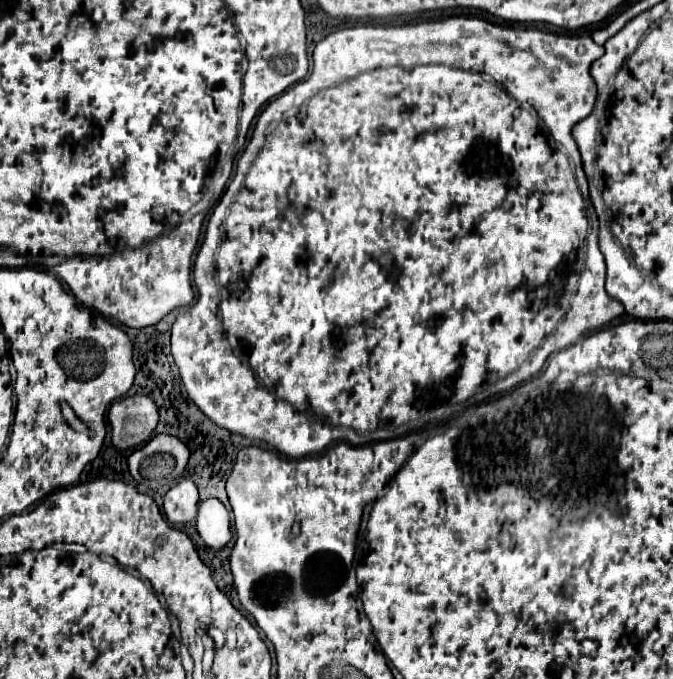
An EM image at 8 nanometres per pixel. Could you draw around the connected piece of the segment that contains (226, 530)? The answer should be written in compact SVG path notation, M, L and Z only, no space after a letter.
M215 498L201 502L197 514L197 530L209 548L225 548L231 542L231 522L227 508Z

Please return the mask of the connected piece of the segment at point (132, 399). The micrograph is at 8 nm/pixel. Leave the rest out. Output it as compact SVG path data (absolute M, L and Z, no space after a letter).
M127 396L111 404L109 424L113 444L127 450L147 442L159 422L159 408L151 396Z

